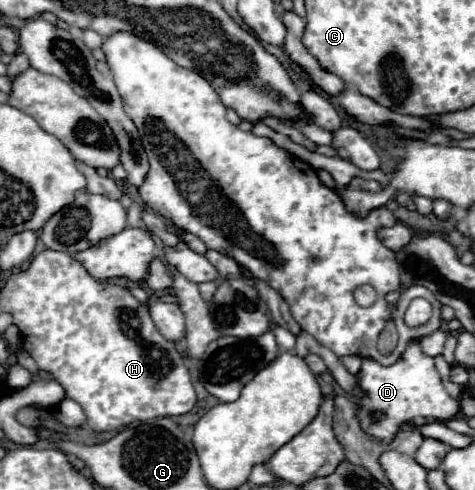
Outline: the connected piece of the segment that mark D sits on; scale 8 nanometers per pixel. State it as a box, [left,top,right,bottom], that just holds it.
[357,342,459,442]

